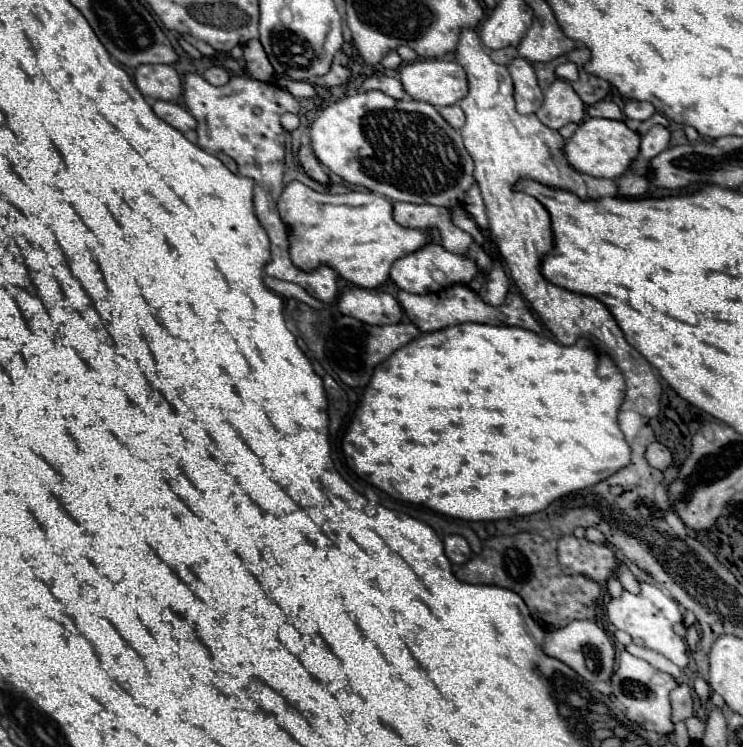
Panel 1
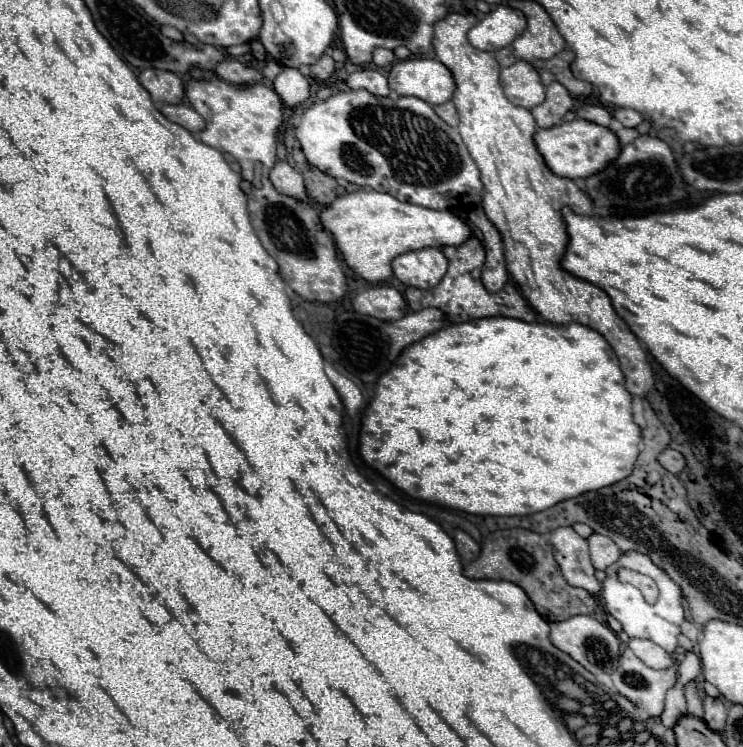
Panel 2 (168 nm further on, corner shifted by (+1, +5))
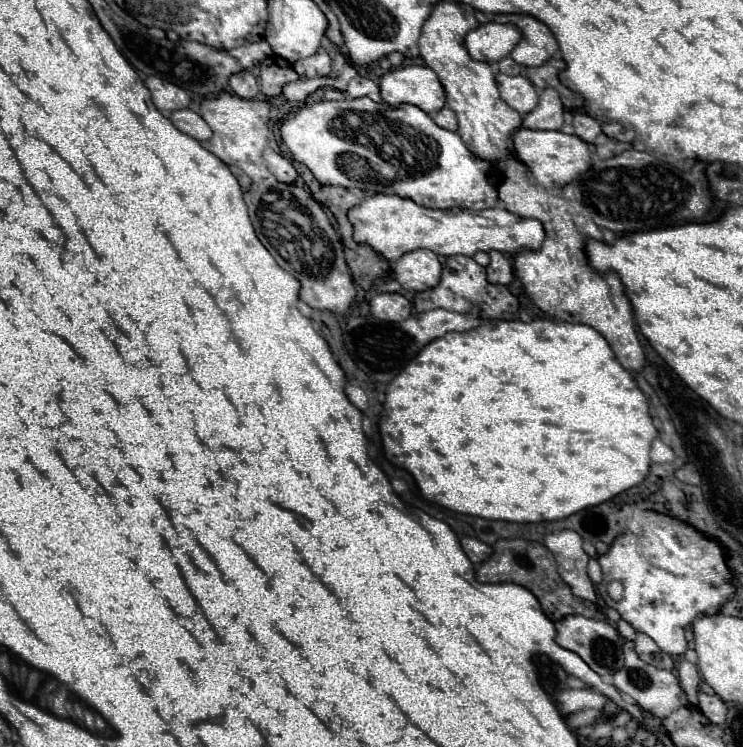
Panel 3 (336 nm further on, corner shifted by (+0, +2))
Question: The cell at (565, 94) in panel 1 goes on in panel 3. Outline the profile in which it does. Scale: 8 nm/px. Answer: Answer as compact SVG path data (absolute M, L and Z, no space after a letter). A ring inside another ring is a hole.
M546 87L540 95L540 103L534 111L524 115L524 127L528 129L560 129L564 123L564 105L560 93L554 87Z

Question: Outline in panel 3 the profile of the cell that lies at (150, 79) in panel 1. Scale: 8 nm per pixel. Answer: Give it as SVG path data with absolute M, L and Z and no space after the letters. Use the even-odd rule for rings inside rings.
M152 75L152 77L148 77L144 83L146 83L146 87L150 89L152 101L154 101L154 105L156 105L160 111L184 109L184 107L188 107L188 103L190 103L188 93L186 93L182 87L170 83L170 81L164 81L164 79Z

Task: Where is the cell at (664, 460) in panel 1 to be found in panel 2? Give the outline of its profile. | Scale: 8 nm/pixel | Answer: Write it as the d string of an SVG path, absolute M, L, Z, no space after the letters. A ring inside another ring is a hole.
M667 448L667 450L659 456L659 464L661 464L663 468L667 468L669 472L677 474L677 472L681 472L681 470L685 468L685 458L683 458L681 452L677 452L677 450L673 450L673 448Z

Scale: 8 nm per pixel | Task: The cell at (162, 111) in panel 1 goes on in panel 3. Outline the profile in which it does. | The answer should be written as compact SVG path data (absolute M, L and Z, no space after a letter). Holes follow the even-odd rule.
M178 109L178 111L172 111L168 115L168 119L174 123L174 127L178 127L180 131L188 133L190 137L198 139L198 141L204 141L212 135L212 129L208 127L208 123L194 111L190 109Z

